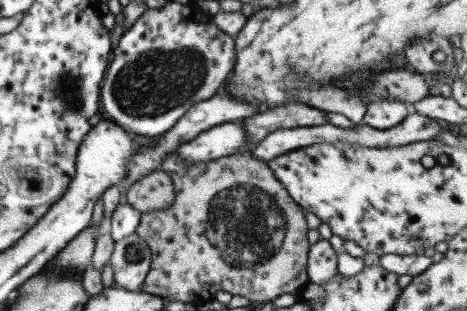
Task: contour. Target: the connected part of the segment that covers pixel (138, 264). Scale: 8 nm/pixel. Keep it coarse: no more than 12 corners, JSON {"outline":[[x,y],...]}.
{"outline":[[137,234],[114,241],[108,263],[116,286],[139,292],[150,250]]}

